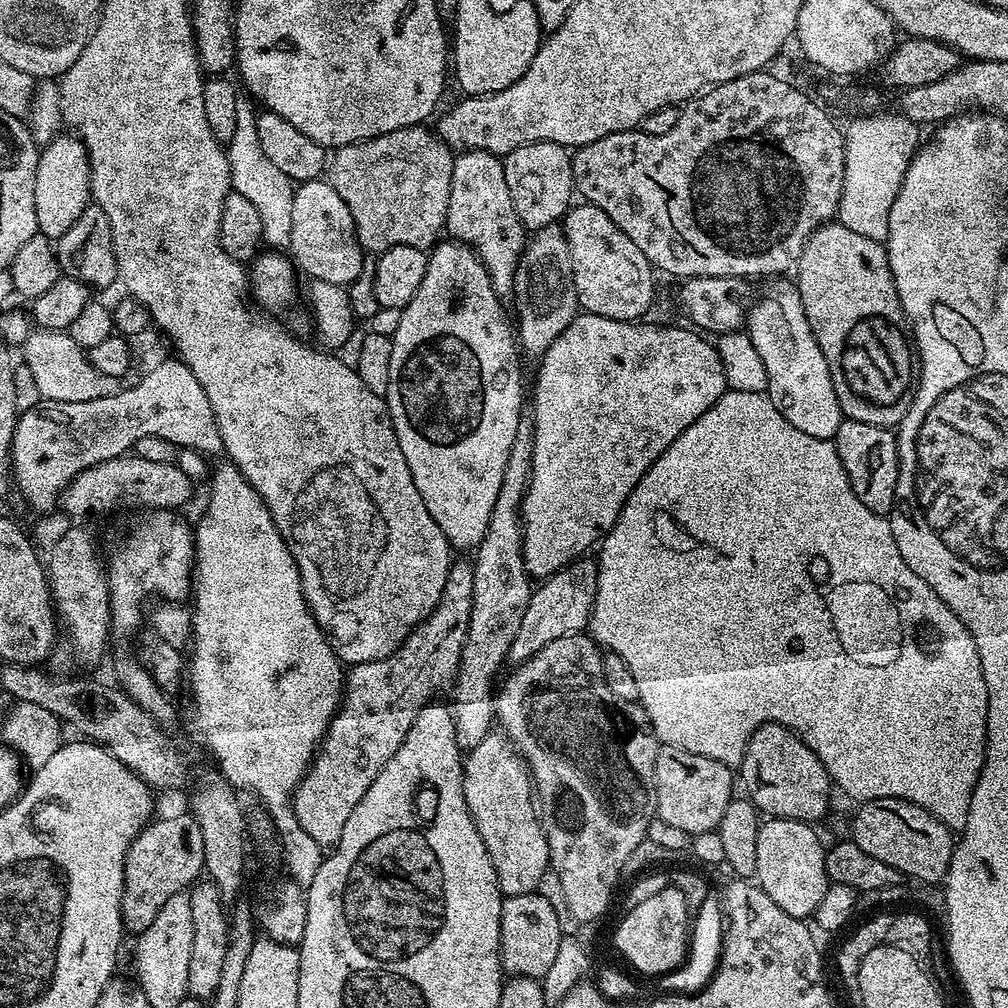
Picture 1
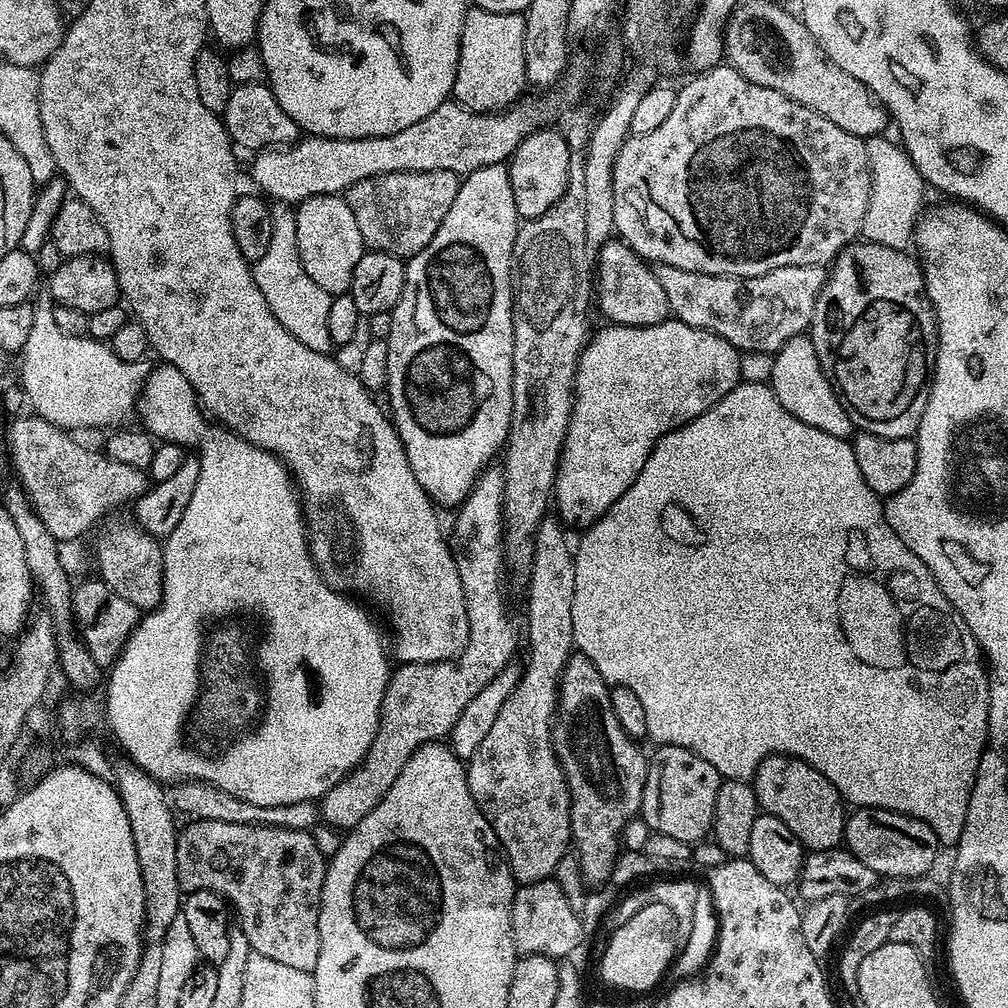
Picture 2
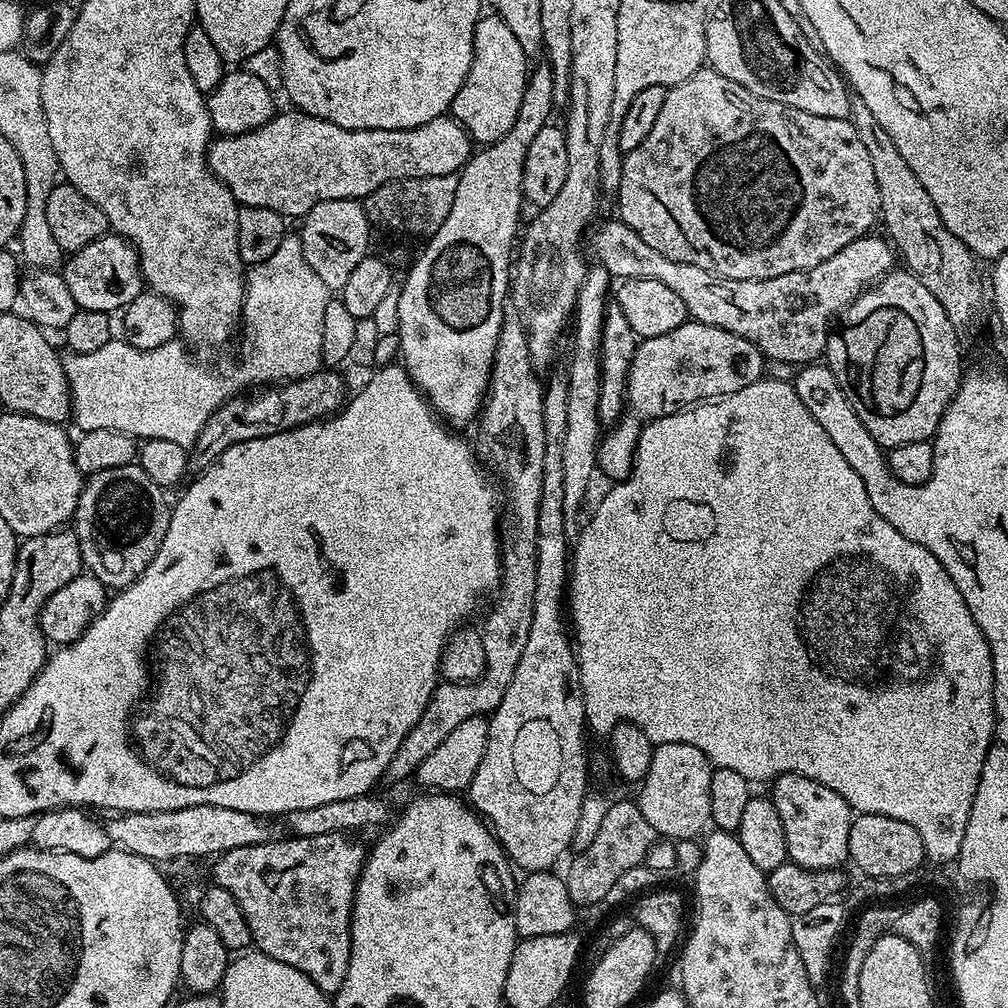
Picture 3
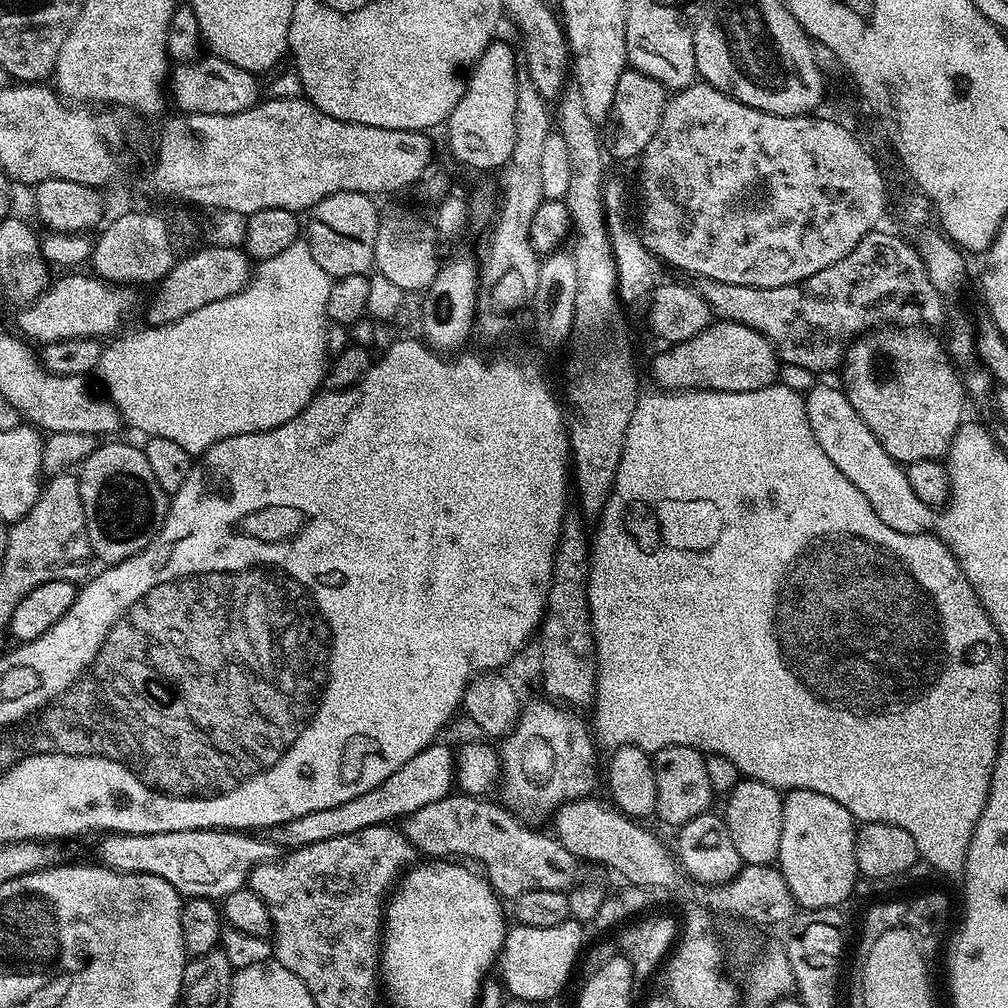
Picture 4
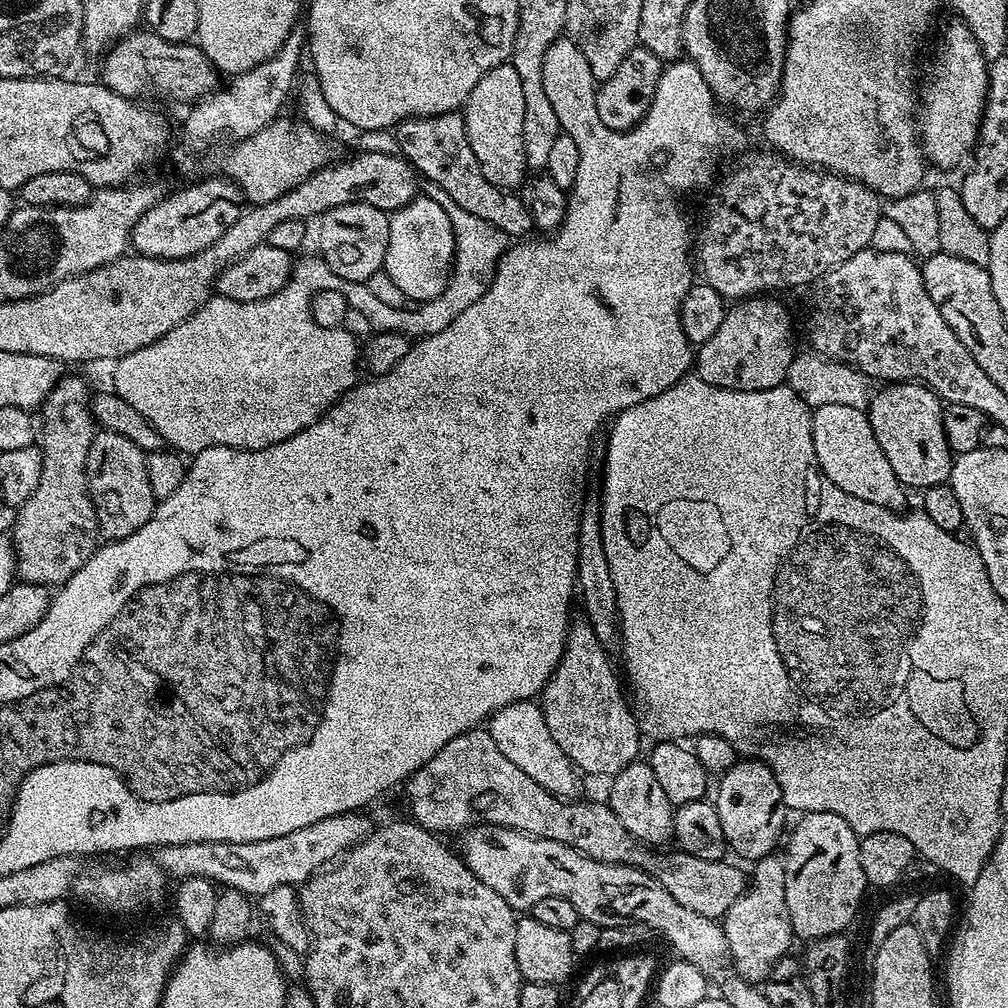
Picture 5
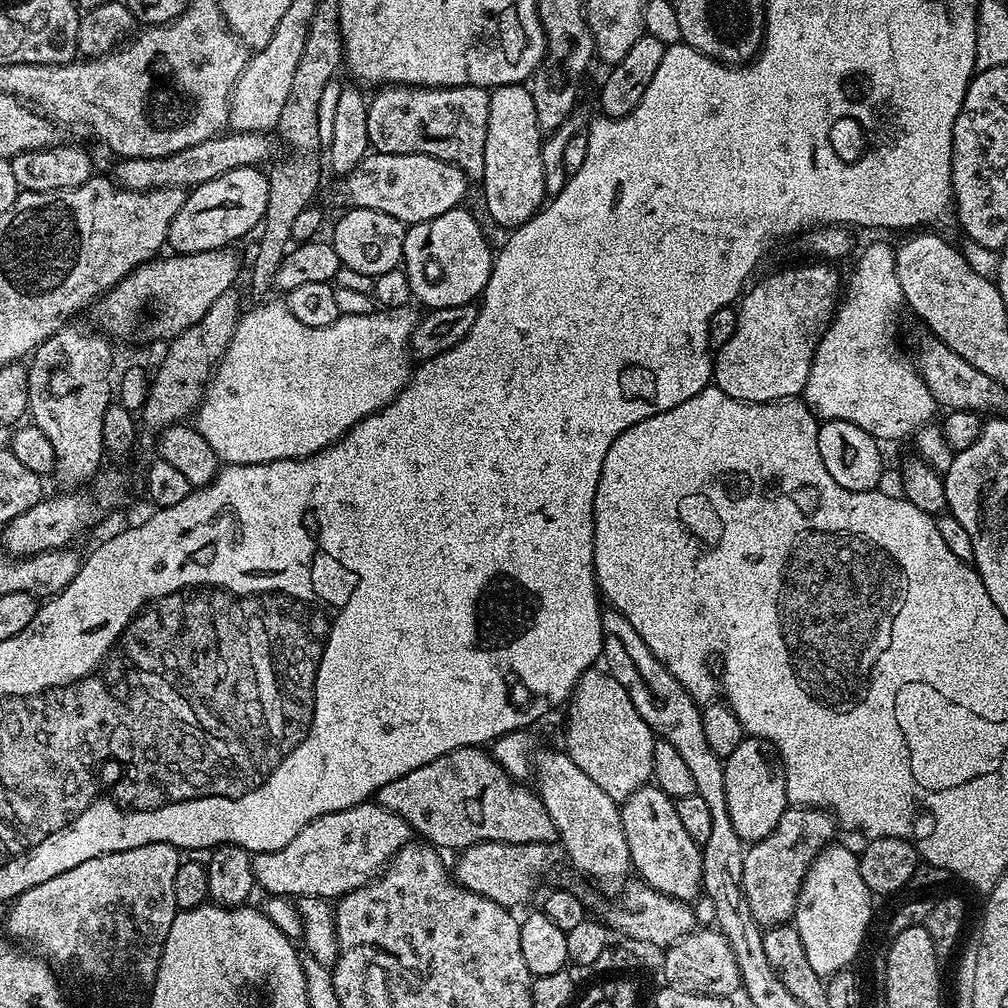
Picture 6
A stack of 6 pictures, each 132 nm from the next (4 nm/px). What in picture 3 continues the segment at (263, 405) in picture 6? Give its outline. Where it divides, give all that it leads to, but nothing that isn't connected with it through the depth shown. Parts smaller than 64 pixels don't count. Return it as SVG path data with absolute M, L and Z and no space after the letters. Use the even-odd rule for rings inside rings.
M286 234L278 250L274 250L266 262L258 262L247 269L242 305L244 337L240 340L236 356L224 356L212 365L199 364L179 339L166 342L166 346L154 346L154 350L138 350L122 338L108 340L106 346L90 350L90 354L73 352L65 355L62 361L72 395L71 419L76 420L81 433L90 430L118 430L127 436L136 437L140 442L163 438L189 449L198 438L202 426L206 426L210 414L214 414L214 410L218 410L218 406L230 398L261 386L301 380L303 376L321 371L325 303L324 283L318 274L314 274L314 270L310 270L310 262L306 262L299 235Z

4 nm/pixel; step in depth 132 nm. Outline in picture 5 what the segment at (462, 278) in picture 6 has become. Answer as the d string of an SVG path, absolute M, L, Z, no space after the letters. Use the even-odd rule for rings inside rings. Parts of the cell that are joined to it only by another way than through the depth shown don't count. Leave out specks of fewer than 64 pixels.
M417 194L406 206L388 217L390 242L386 242L386 258L382 271L394 280L409 301L423 302L438 298L447 285L455 258L454 227L438 202Z

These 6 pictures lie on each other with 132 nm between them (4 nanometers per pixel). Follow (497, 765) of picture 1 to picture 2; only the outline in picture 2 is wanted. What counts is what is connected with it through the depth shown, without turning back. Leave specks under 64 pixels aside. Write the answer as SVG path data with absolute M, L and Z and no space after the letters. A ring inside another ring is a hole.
M547 514L536 531L532 566L528 576L528 665L523 665L516 689L506 698L506 706L498 710L494 726L482 738L482 746L467 761L468 785L474 802L492 823L512 874L520 884L533 884L553 875L559 860L570 852L572 827L570 826L570 798L568 783L556 752L552 748L552 725L556 714L556 701L560 698L560 675L564 663L573 655L572 619L570 610L574 602L574 548L564 537L565 525L559 515Z

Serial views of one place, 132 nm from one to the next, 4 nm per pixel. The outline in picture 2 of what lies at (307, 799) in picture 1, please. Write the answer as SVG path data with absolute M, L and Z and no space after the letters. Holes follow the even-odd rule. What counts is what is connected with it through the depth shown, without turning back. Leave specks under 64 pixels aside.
M489 466L480 473L476 484L468 492L468 497L459 505L455 513L456 521L450 528L450 543L452 557L458 566L458 578L462 578L462 594L466 598L466 618L470 622L470 634L464 651L452 660L443 660L433 664L400 664L389 675L386 694L380 707L380 729L376 731L374 742L366 754L364 761L354 771L338 782L319 801L318 807L326 825L333 824L336 828L347 830L358 826L378 802L394 786L394 778L402 774L402 766L410 762L414 750L424 744L431 744L447 737L451 733L454 722L458 722L458 714L466 710L470 698L475 698L484 687L506 665L513 663L516 652L516 624L508 613L508 604L504 601L504 568L506 569L506 553L504 550L504 470L500 466Z

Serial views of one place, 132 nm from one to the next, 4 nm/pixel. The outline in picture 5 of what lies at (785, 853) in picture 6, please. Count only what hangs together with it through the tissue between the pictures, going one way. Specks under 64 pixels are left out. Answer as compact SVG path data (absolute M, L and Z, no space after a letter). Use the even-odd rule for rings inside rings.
M773 854L764 856L755 861L753 872L750 872L748 887L730 906L730 910L722 917L722 927L728 943L728 949L732 955L732 962L740 972L740 977L749 982L763 982L770 974L774 962L778 962L784 956L789 955L788 948L794 941L792 925L788 923L788 911L786 910L786 870L783 859Z

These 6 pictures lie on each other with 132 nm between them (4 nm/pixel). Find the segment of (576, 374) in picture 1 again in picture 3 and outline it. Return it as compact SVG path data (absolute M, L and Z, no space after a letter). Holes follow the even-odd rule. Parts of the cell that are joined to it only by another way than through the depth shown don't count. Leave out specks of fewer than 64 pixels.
M689 319L682 326L678 326L678 330L670 330L670 334L658 334L641 339L636 345L636 352L632 355L632 365L628 371L627 414L621 416L601 435L596 449L599 471L605 472L610 478L609 481L624 480L632 469L642 422L657 420L675 412L683 412L684 409L697 404L734 394L765 375L765 361L764 353L758 350L758 346L754 346L754 342L738 334L730 334L730 330L718 330L718 326L699 324L694 319Z

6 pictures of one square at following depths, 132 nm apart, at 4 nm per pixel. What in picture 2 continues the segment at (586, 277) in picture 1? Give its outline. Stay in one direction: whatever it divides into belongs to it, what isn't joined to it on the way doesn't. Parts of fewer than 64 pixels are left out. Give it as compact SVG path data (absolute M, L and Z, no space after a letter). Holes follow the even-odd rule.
M619 238L607 240L595 257L594 300L600 303L600 312L605 316L605 321L613 324L654 326L670 316L666 294L649 261L643 260Z

